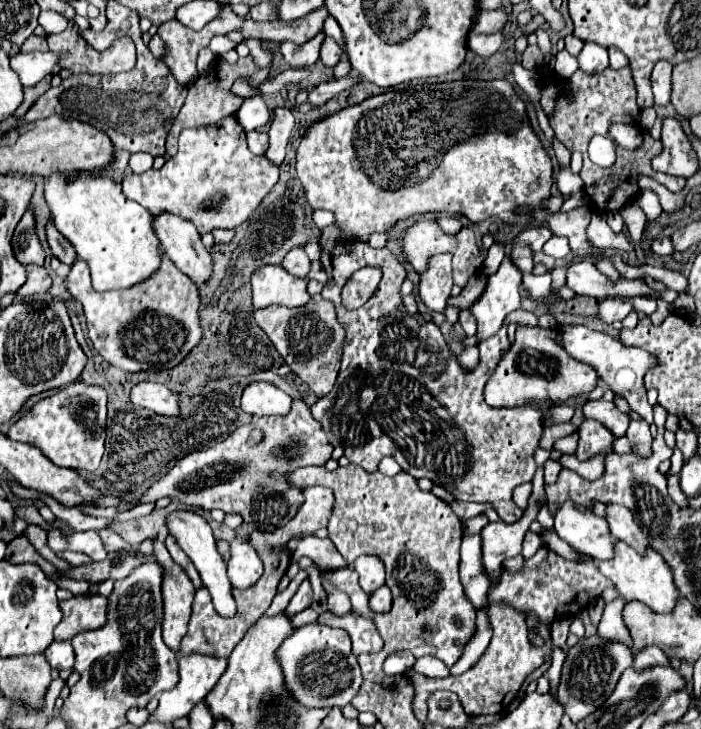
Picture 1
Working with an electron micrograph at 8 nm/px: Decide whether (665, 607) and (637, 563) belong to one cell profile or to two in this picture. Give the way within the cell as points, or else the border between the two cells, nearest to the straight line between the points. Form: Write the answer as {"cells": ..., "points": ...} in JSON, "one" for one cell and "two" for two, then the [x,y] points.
{"cells":"one","points":[[648,585]]}

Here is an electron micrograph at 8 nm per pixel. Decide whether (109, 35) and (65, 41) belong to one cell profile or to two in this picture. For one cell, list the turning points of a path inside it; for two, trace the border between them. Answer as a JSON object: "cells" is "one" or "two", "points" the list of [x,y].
{"cells":"two","points":[[79,29],[79,33],[84,37],[84,40],[86,40],[88,44],[91,44],[95,49],[103,50],[110,48]]}

